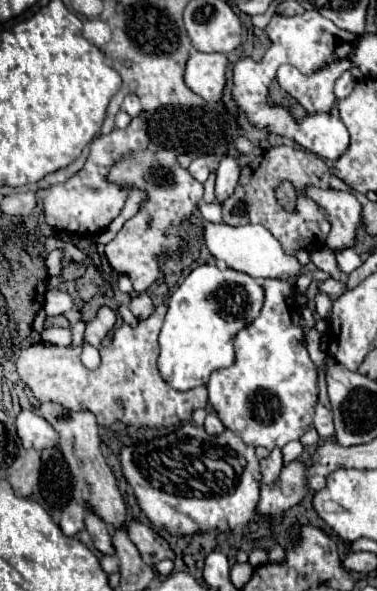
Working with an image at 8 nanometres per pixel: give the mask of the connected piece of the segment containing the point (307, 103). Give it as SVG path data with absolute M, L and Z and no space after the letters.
M345 59L341 65L327 65L327 69L319 69L313 75L303 75L293 65L281 65L277 81L307 113L327 113L335 103L335 79L351 67L351 61Z

